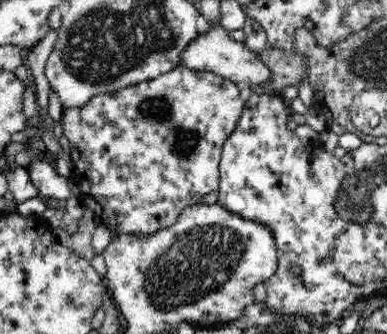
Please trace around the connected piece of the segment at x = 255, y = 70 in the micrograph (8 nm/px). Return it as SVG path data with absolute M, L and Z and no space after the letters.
M218 23L199 33L181 53L181 65L198 71L210 71L236 84L251 83L255 90L261 92L263 85L271 80L271 71L244 42L230 38L228 32Z

